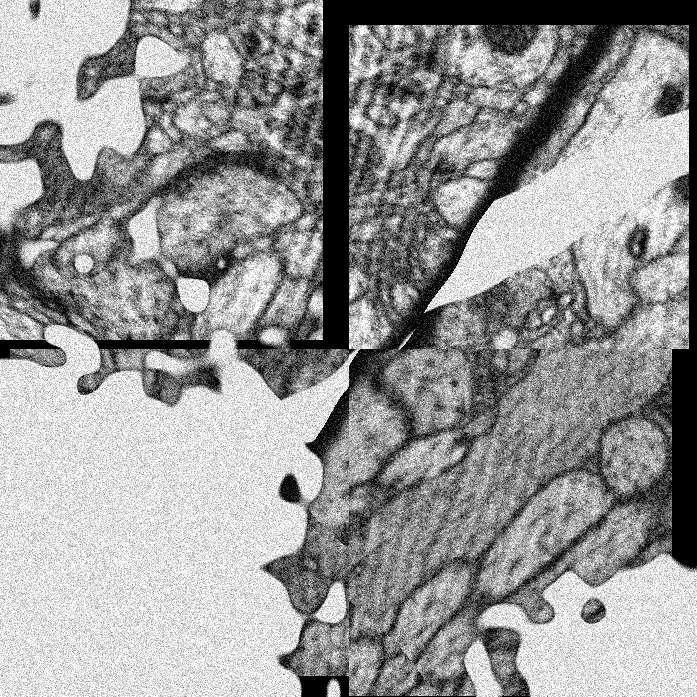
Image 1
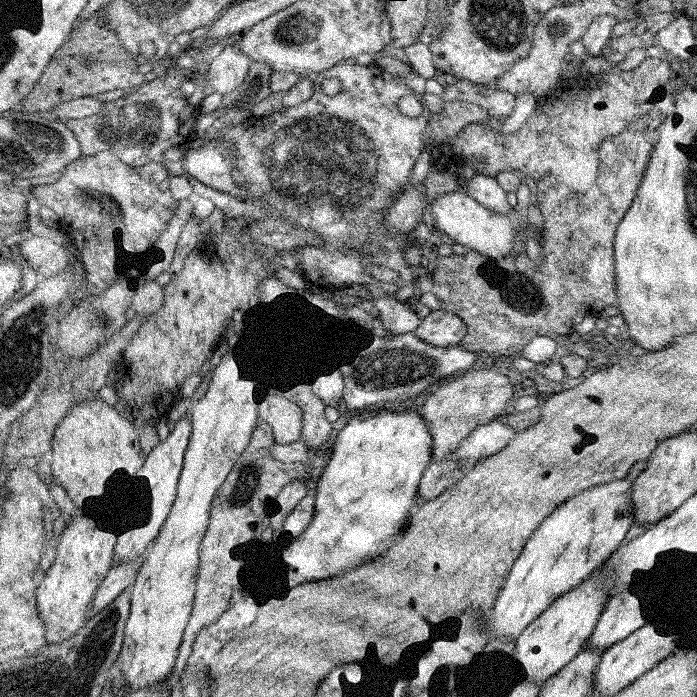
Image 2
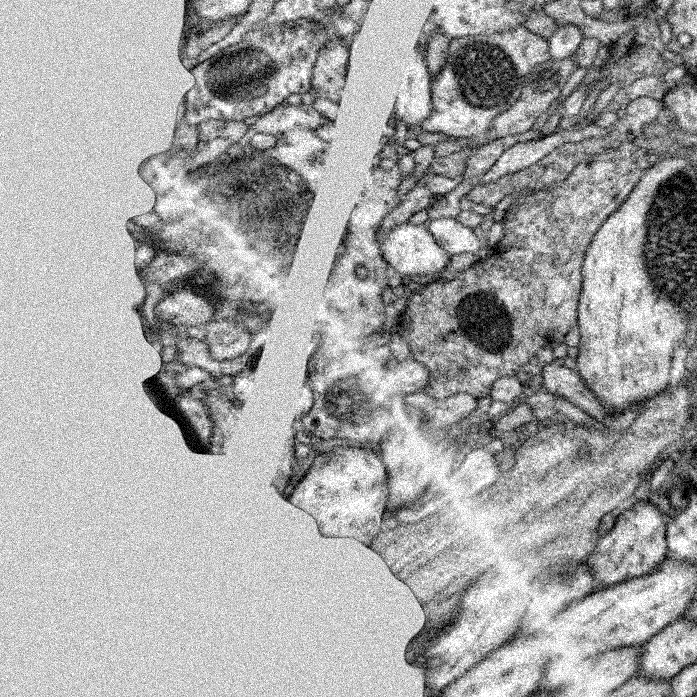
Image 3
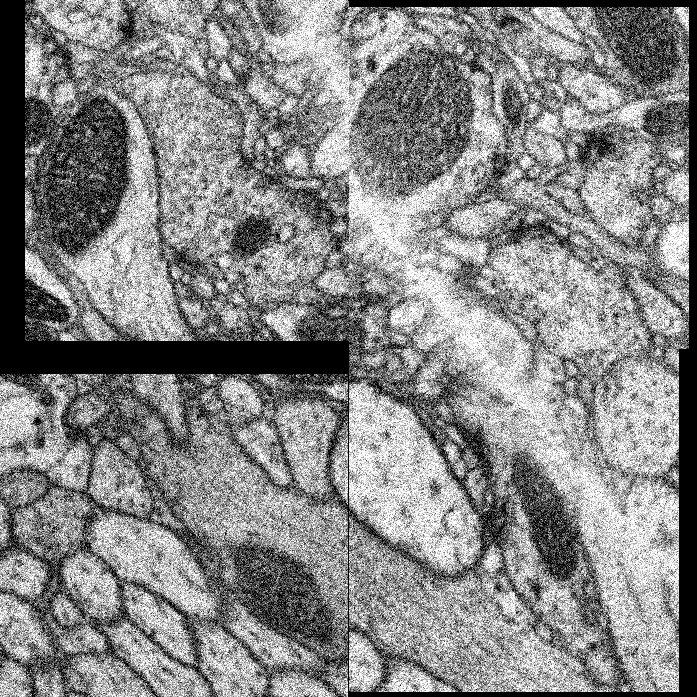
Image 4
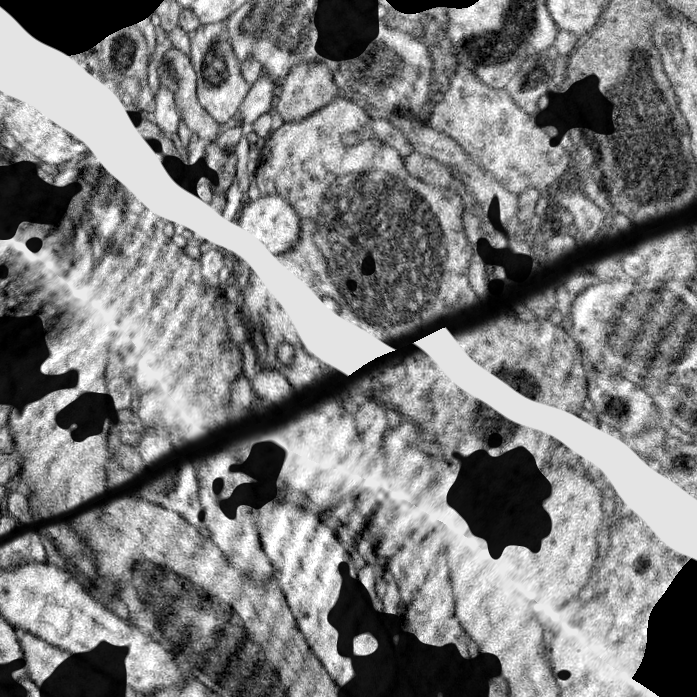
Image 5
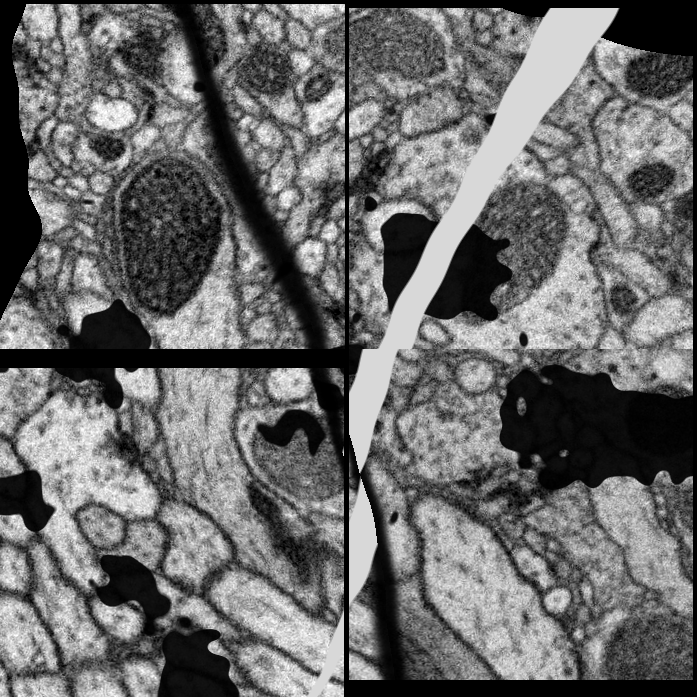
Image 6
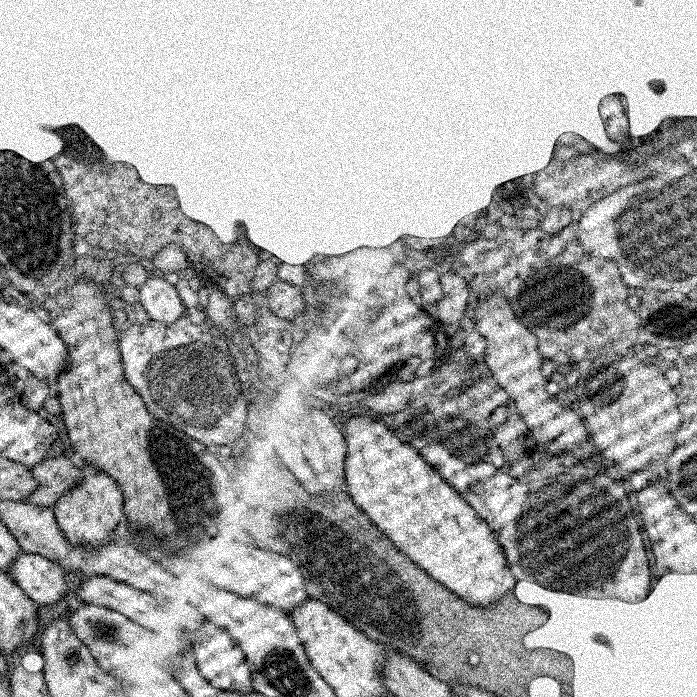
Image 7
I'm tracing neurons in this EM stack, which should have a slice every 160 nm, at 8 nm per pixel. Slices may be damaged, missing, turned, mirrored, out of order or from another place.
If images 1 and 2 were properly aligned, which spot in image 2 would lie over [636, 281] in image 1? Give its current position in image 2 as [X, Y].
[685, 294]

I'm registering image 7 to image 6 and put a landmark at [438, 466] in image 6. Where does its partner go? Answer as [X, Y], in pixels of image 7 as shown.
[348, 364]

